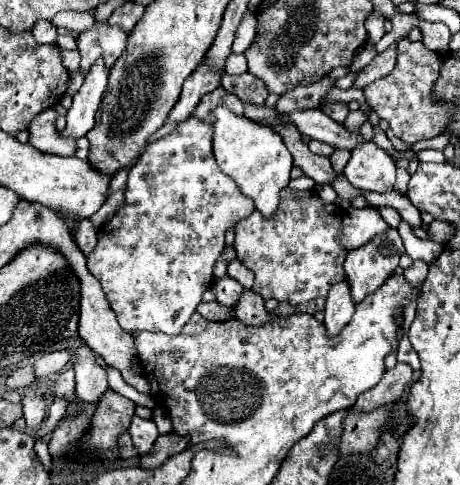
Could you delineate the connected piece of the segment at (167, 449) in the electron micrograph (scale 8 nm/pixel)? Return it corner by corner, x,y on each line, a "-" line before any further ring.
174,432
164,434
164,436
158,436
152,454
146,458
146,462
140,462
140,466
142,468
156,468
164,460
168,460
172,454
178,454
178,452
186,450
188,444
190,444
190,436
184,436
182,438
182,436
174,434

